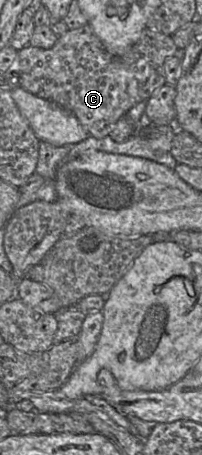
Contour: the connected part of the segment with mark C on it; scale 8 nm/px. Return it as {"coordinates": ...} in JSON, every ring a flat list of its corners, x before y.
{"coordinates":[[86,25,77,30,69,30,58,38,53,48,24,47,18,51,16,63,18,63,21,88,71,112,91,137,101,139,110,136,117,121,132,107,147,101,157,89,166,84,164,62,174,57,177,49,171,36,146,28,127,53,115,57,105,49,91,26]]}

